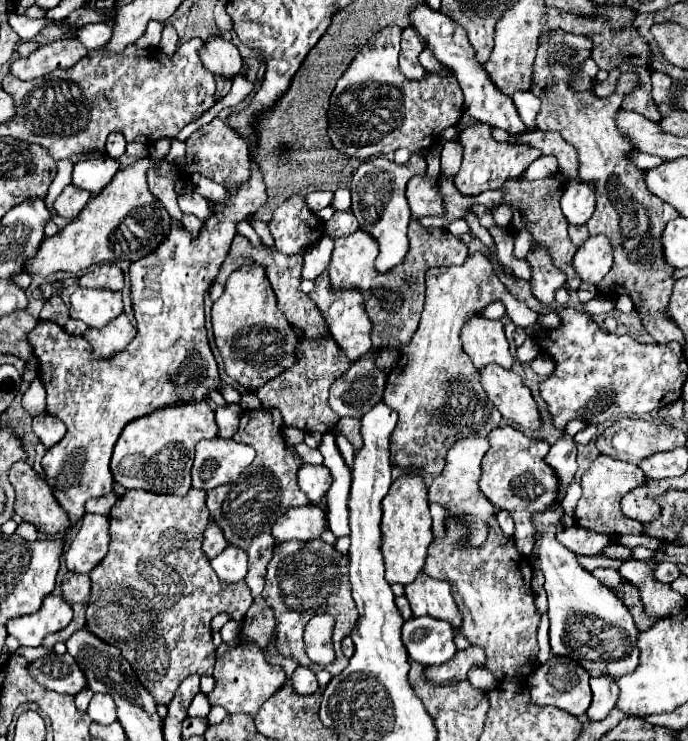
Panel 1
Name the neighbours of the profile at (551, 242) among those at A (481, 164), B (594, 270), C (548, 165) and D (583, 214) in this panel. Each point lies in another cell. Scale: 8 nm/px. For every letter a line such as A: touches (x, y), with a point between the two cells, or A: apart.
A: touches (511, 178)
B: touches (573, 266)
C: touches (537, 179)
D: touches (560, 205)

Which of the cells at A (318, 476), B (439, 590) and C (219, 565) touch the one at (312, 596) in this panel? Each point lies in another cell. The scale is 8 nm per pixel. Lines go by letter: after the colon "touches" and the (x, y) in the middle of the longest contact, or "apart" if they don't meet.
A: apart
B: apart
C: apart

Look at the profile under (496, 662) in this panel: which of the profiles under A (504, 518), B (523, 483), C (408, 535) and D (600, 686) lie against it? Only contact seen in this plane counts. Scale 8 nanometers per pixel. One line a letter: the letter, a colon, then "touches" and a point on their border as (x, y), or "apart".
A: touches (500, 527)
B: touches (517, 549)
C: touches (426, 555)
D: apart

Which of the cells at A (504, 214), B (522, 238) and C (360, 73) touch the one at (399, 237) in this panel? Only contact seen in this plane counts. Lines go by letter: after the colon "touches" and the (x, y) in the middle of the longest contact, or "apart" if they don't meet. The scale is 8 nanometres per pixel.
A: apart
B: apart
C: touches (375, 156)

